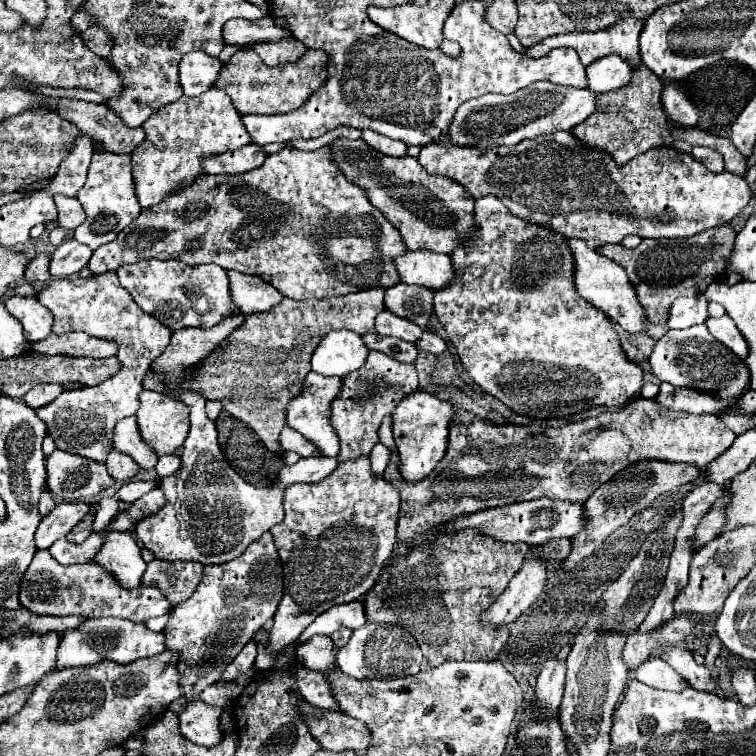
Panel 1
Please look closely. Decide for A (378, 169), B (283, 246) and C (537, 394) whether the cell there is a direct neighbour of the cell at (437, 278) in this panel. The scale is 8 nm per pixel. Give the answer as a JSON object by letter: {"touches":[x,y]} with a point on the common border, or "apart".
{"A":{"touches":[430,250]},"B":{"touches":[397,268]},"C":{"touches":[454,276]}}

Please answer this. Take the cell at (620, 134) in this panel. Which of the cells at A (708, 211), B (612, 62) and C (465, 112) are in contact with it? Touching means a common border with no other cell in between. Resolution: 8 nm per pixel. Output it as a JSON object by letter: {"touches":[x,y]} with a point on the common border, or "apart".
{"A":{"touches":[612,155]},"B":{"touches":[622,86]},"C":{"touches":[589,115]}}

